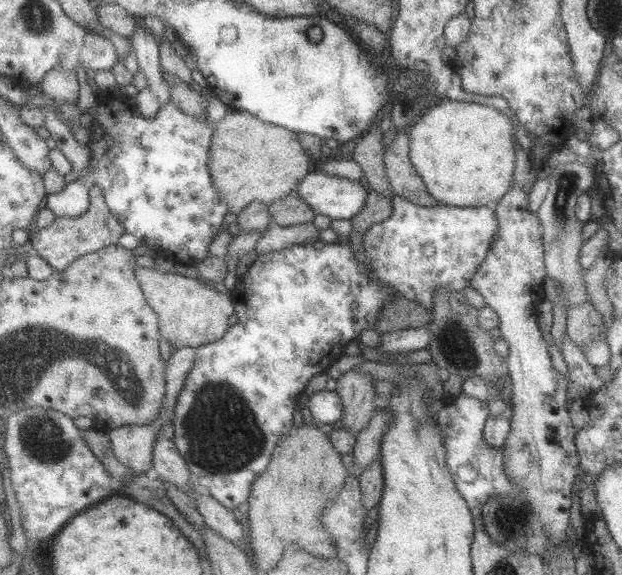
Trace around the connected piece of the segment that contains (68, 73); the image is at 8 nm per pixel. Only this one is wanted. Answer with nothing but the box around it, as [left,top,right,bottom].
[42,67,81,103]

